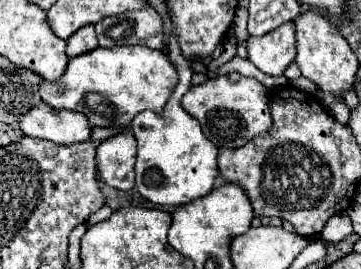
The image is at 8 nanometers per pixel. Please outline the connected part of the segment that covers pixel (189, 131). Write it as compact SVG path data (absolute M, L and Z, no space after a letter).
M175 30L171 34L169 44L169 58L173 60L177 72L179 72L179 84L175 86L169 102L165 104L161 114L155 114L151 110L139 112L135 120L131 122L131 130L137 140L137 190L139 194L159 206L179 206L185 202L191 202L199 196L205 196L213 190L213 182L217 176L217 148L207 140L199 128L199 122L183 112L181 98L191 86L191 64L181 56Z

